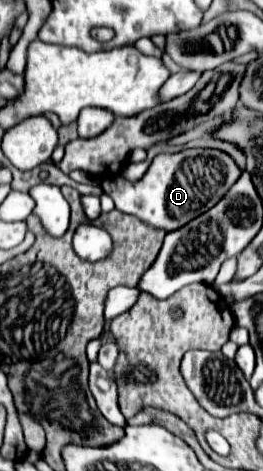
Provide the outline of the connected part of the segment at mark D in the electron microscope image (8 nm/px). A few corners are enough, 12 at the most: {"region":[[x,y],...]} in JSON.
{"region":[[223,151],[155,155],[137,183],[101,187],[115,209],[173,231],[241,173]]}

